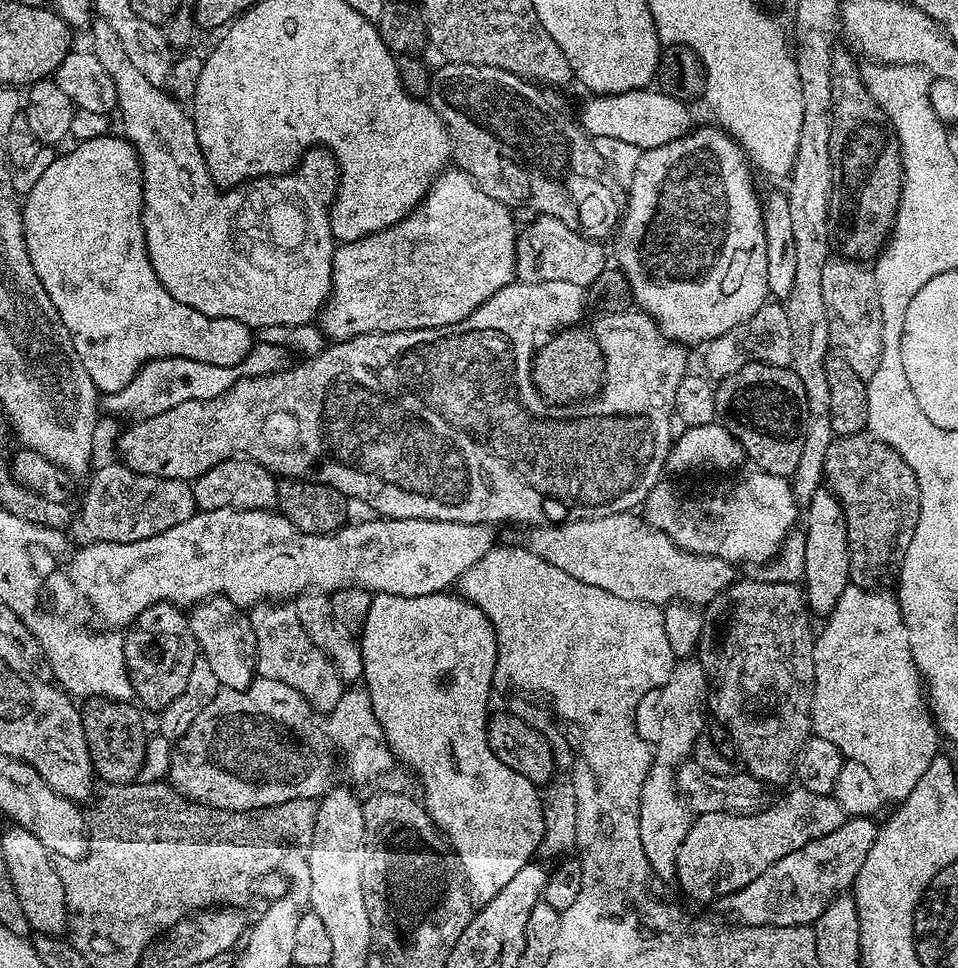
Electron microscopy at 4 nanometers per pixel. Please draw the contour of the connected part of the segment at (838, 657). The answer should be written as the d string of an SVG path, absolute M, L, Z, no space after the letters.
M849 586L842 594L842 598L838 598L838 606L834 606L832 613L827 616L825 624L828 625L821 632L819 629L818 635L815 637L816 685L812 687L812 730L819 739L834 742L834 746L838 746L840 753L847 759L862 762L862 766L866 766L866 770L870 770L870 775L874 777L874 782L885 801L903 802L910 794L910 790L914 790L914 786L918 786L918 778L921 778L922 774L926 774L926 766L930 766L931 760L938 755L939 748L936 747L939 746L940 740L942 741L942 736L930 711L922 684L908 684L908 688L884 688L884 664L888 664L888 656L892 656L892 668L904 668L904 672L908 672L908 680L922 680L922 677L916 671L916 663L910 650L910 634L906 630L906 622L900 609L899 599L893 593L891 596L888 592L876 591L880 590L873 590L871 587Z

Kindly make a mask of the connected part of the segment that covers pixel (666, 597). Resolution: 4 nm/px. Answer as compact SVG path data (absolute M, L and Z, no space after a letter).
M619 512L589 520L569 520L566 524L555 526L536 526L529 532L532 533L529 534L526 544L535 556L541 556L546 562L558 566L558 570L566 570L570 578L590 586L598 586L598 590L618 594L618 598L641 600L647 604L661 606L673 602L707 606L738 579L737 569L727 560L699 556L682 550L666 534L657 532L649 524L643 523L641 517L632 512Z

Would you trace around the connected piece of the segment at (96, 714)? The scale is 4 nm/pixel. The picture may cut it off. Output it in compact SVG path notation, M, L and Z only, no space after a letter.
M92 698L83 705L80 717L86 734L93 773L101 776L104 784L130 784L144 768L148 756L148 736L144 733L141 709L127 700Z

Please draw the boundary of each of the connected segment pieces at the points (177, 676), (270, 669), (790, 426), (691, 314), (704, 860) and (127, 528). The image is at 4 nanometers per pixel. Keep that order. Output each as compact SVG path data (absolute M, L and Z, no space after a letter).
M166 602L146 606L146 610L142 610L142 614L138 614L136 621L127 629L124 657L135 699L145 709L148 707L155 714L163 713L176 701L178 694L186 690L186 682L190 680L198 658L194 630L190 630L185 609L179 604Z
M265 602L252 605L248 612L248 620L254 630L256 639L256 672L263 679L274 682L286 682L315 712L331 714L335 712L338 702L346 691L345 681L341 680L334 662L314 646L310 634L302 626L296 613L295 603L292 602Z
M747 364L734 374L719 381L716 390L716 415L724 428L744 447L744 455L753 460L755 467L761 472L769 472L775 476L791 477L798 462L802 458L802 446L806 446L808 433L808 399L806 390L791 368L779 368L773 364Z
M716 126L698 128L689 131L686 136L679 136L666 146L658 146L642 152L641 160L638 162L637 169L634 170L631 187L627 189L628 200L626 196L626 207L623 209L622 219L614 236L617 260L615 263L630 282L632 298L638 305L639 311L652 317L656 325L664 331L664 335L681 346L700 343L703 345L707 341L726 334L726 330L734 330L734 326L746 322L746 318L750 318L750 314L754 314L762 307L770 296L766 282L766 234L762 222L762 200L759 195L756 197L756 188L752 185L753 169L746 159L744 149L728 135L727 131Z
M799 786L793 788L793 792L781 804L773 803L764 812L753 816L738 816L731 812L697 815L689 823L688 833L676 859L676 880L681 890L692 900L723 901L724 897L750 886L754 878L758 878L774 862L786 858L786 854L794 854L794 850L838 830L845 824L846 813L836 801L835 795L823 796Z
M106 462L97 468L82 502L82 522L93 541L138 542L186 522L198 510L189 481L144 475L122 462Z

